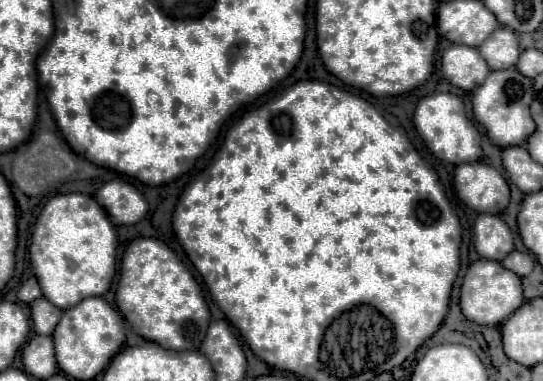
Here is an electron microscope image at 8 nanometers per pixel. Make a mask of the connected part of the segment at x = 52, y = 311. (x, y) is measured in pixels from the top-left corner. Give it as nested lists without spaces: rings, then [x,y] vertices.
[[[45,297],[35,299],[35,303],[31,303],[31,319],[33,319],[35,333],[51,335],[55,331],[55,325],[61,319],[61,313],[63,311],[53,303],[49,303]]]

